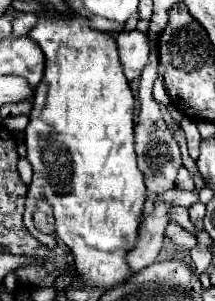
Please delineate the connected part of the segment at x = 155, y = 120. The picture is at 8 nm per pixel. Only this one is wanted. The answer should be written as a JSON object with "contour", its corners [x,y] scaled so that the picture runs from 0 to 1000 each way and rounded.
{"contour":[[[698,126],[698,199],[679,213],[679,226],[660,233],[651,252],[651,292],[642,292],[642,326],[651,326],[651,379],[642,379],[642,412],[623,425],[623,458],[633,458],[633,512],[642,512],[642,558],[670,578],[670,605],[688,618],[688,638],[707,645],[744,645],[763,631],[809,625],[809,598],[819,578],[847,551],[847,512],[837,512],[837,485],[800,452],[800,432],[781,425],[744,346],[707,326],[707,286],[716,266],[735,259],[735,166],[726,166],[726,140]]]}

